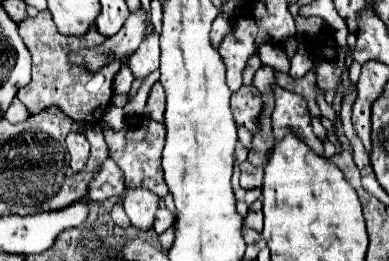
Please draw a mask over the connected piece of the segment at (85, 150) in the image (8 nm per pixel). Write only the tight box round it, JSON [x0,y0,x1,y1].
[67,134,89,172]

